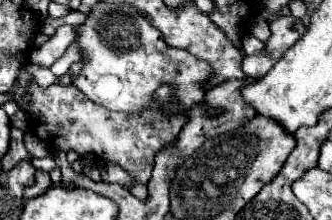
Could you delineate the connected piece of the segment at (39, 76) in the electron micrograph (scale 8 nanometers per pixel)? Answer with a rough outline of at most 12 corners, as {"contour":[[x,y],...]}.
{"contour":[[29,63],[27,71],[38,85],[70,85],[70,72],[56,77],[49,68]]}

